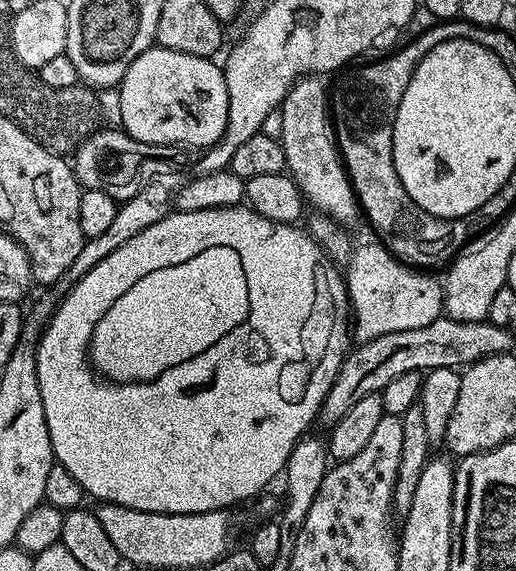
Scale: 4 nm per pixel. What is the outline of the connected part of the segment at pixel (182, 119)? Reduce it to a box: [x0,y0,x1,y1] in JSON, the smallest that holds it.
[118,45,228,149]

